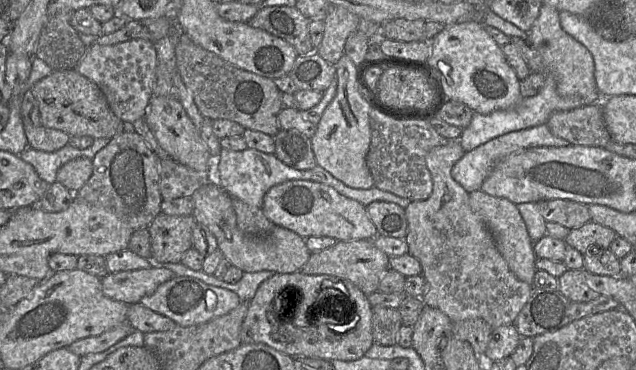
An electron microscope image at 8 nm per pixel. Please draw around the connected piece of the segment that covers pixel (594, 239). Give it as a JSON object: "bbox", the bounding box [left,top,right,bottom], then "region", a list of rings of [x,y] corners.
{"bbox":[564,220,616,255],"region":[[[590,220],[580,227],[570,229],[564,241],[567,246],[573,247],[585,255],[609,249],[616,237],[616,232],[611,228]]]}

